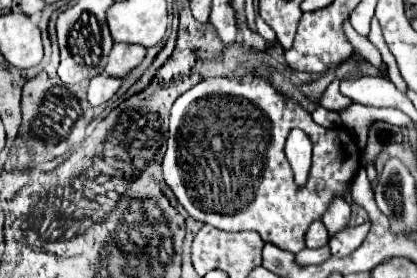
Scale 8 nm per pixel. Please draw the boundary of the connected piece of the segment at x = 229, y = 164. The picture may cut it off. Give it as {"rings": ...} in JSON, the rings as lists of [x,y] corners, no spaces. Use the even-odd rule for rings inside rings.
{"rings":[[[251,75],[241,79],[205,79],[173,103],[167,151],[161,165],[165,183],[193,219],[223,231],[257,231],[263,241],[299,253],[305,249],[309,225],[319,221],[331,203],[309,203],[313,191],[323,191],[311,187],[329,183],[315,179],[309,179],[307,187],[295,183],[291,165],[285,157],[285,141],[293,129],[305,131],[313,145],[331,145],[329,157],[335,157],[333,199],[345,197],[347,183],[353,181],[361,163],[359,151],[349,151],[353,159],[347,159],[335,129],[317,125],[309,111],[281,97],[267,79]]]}

